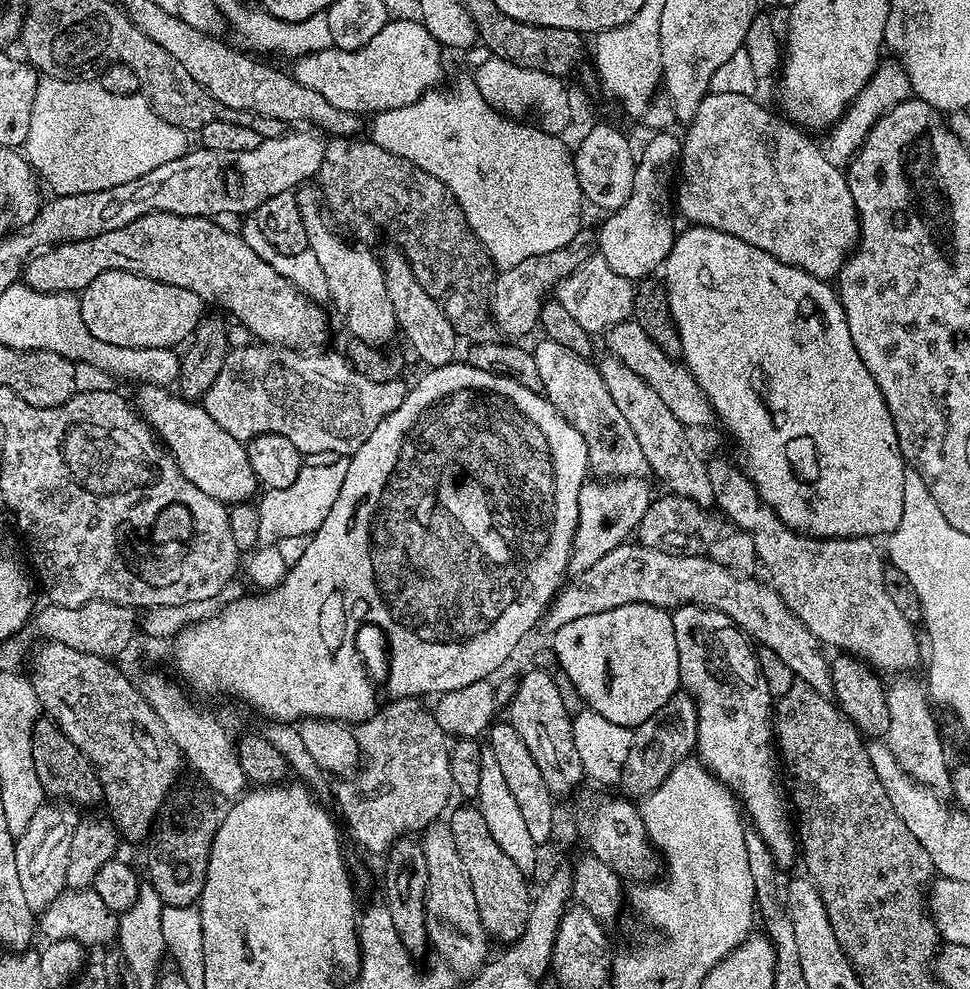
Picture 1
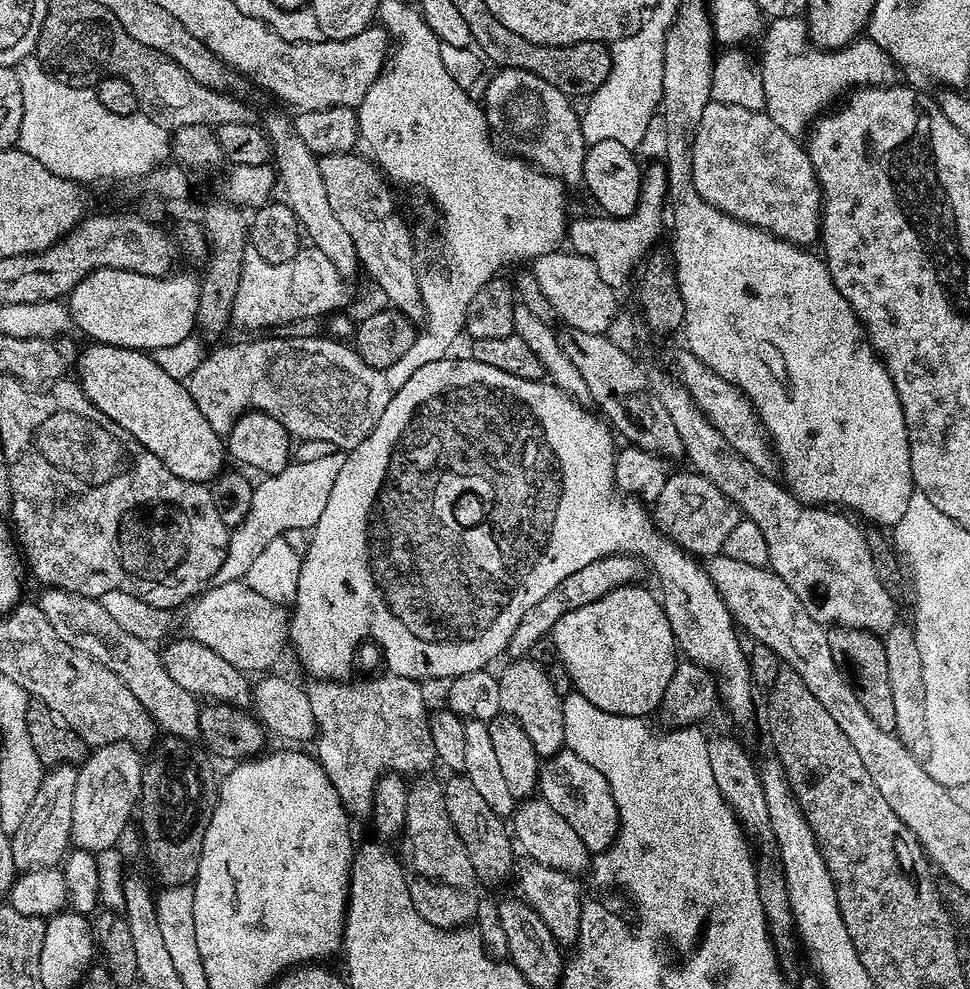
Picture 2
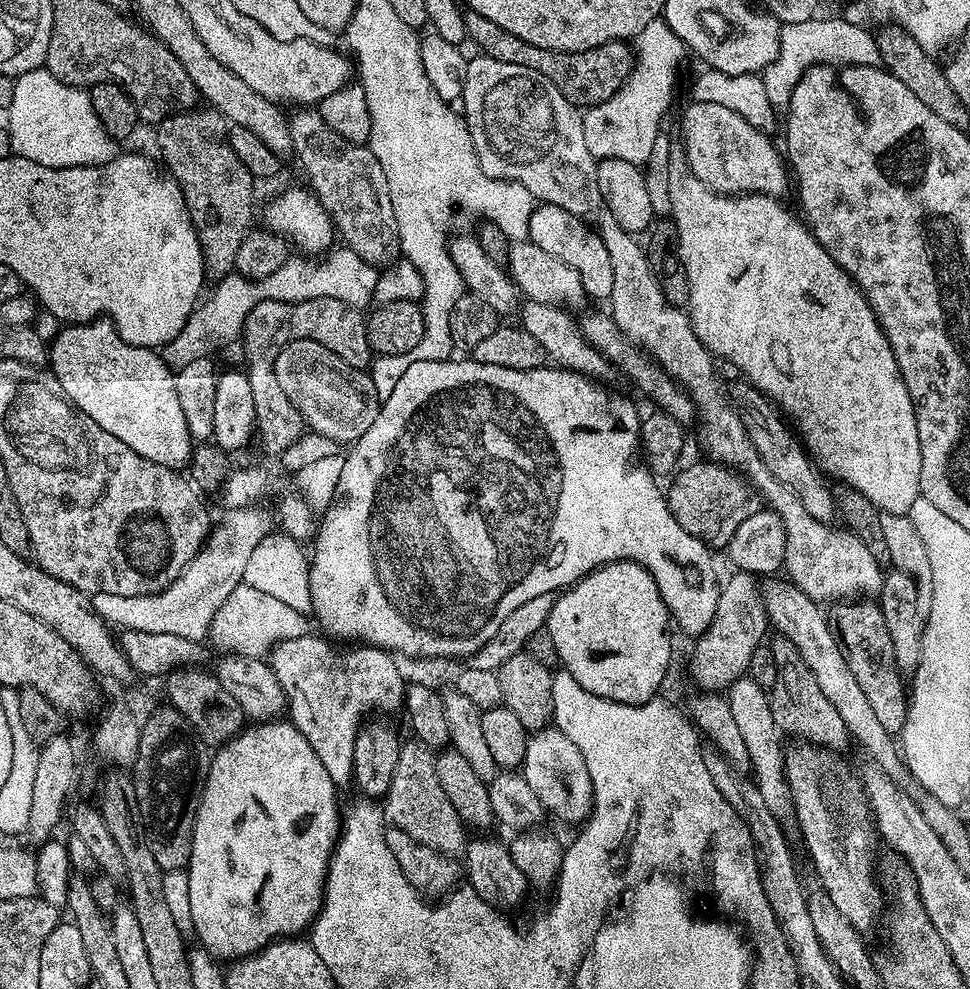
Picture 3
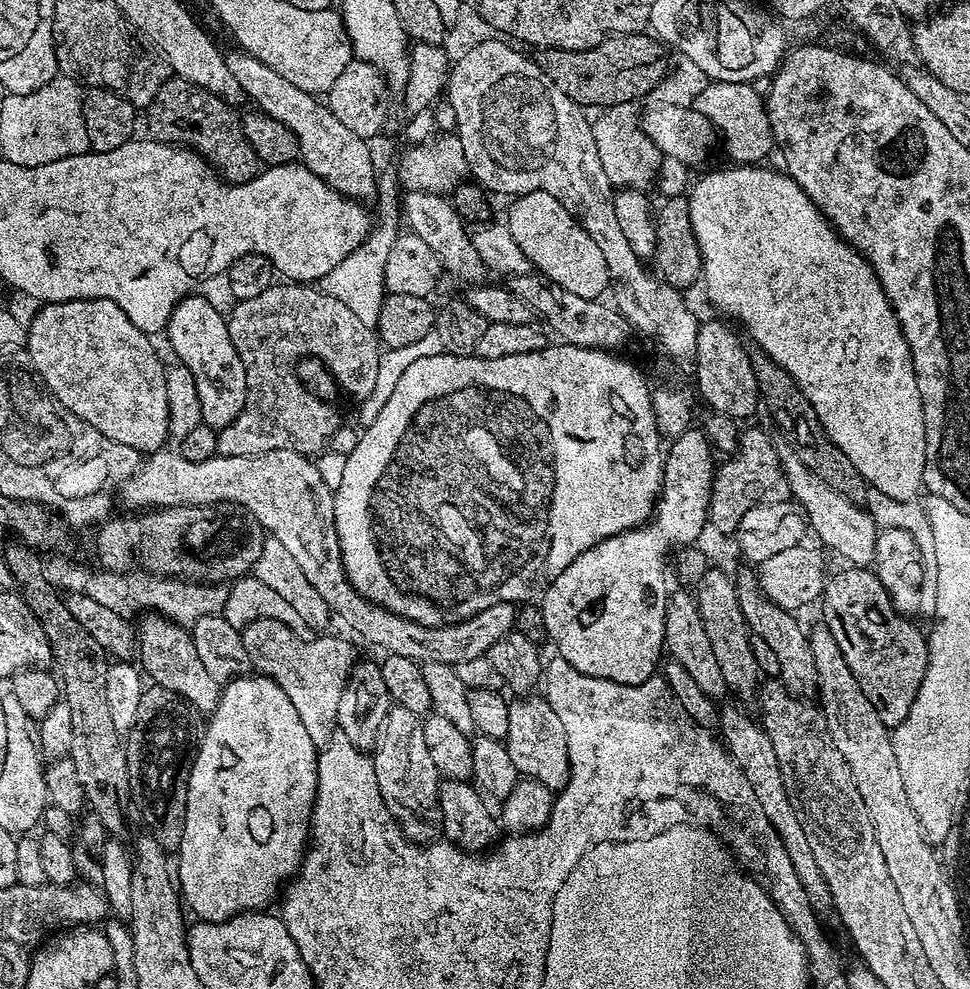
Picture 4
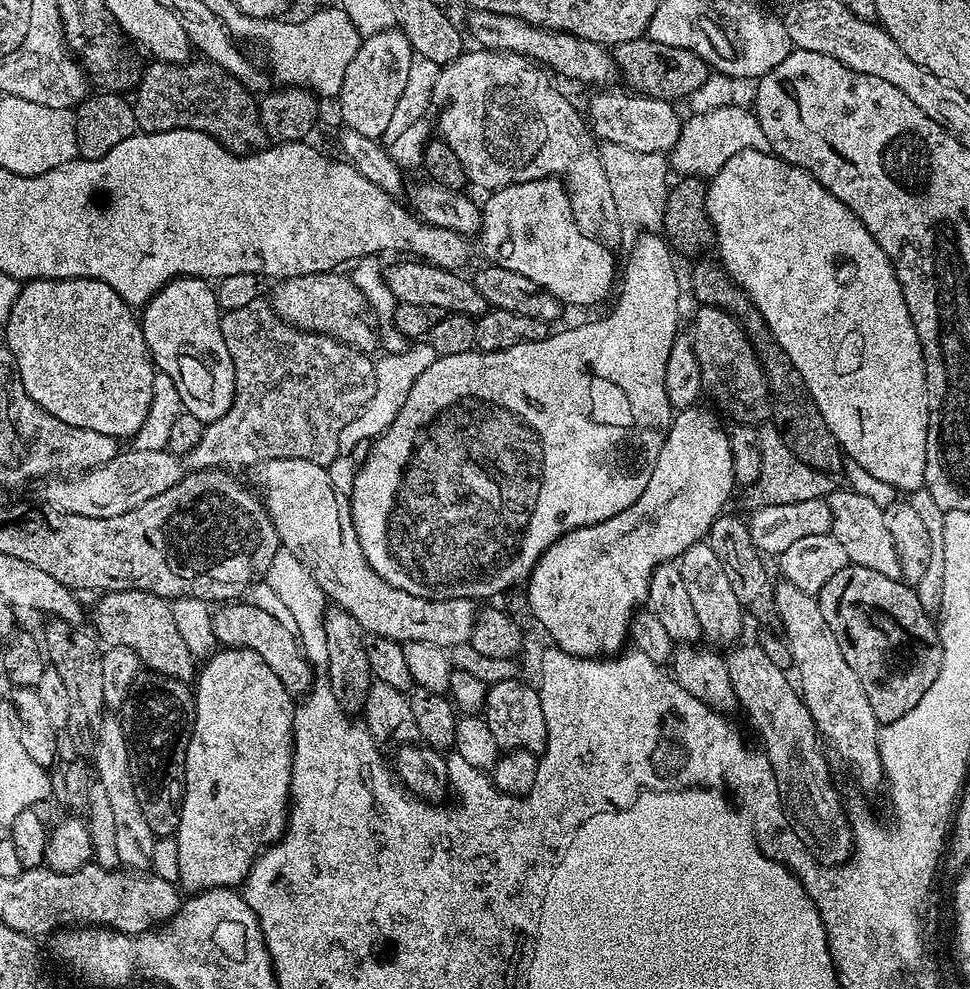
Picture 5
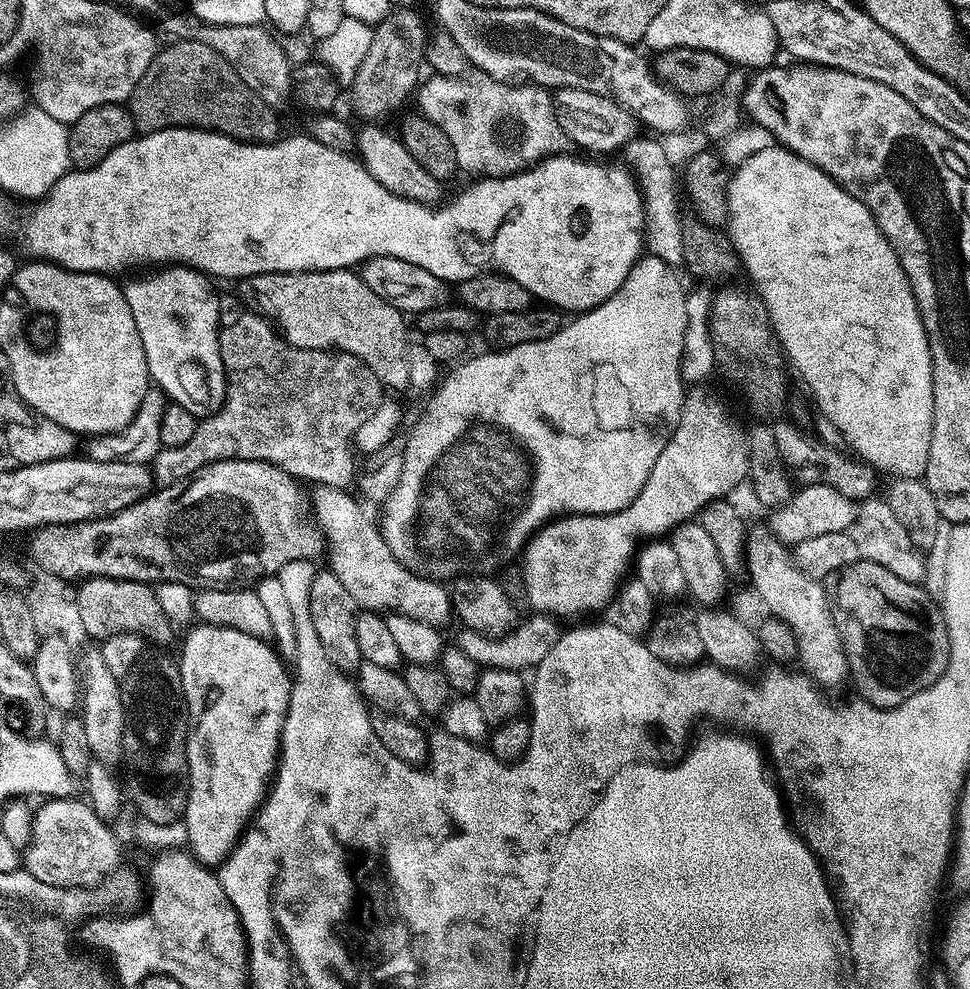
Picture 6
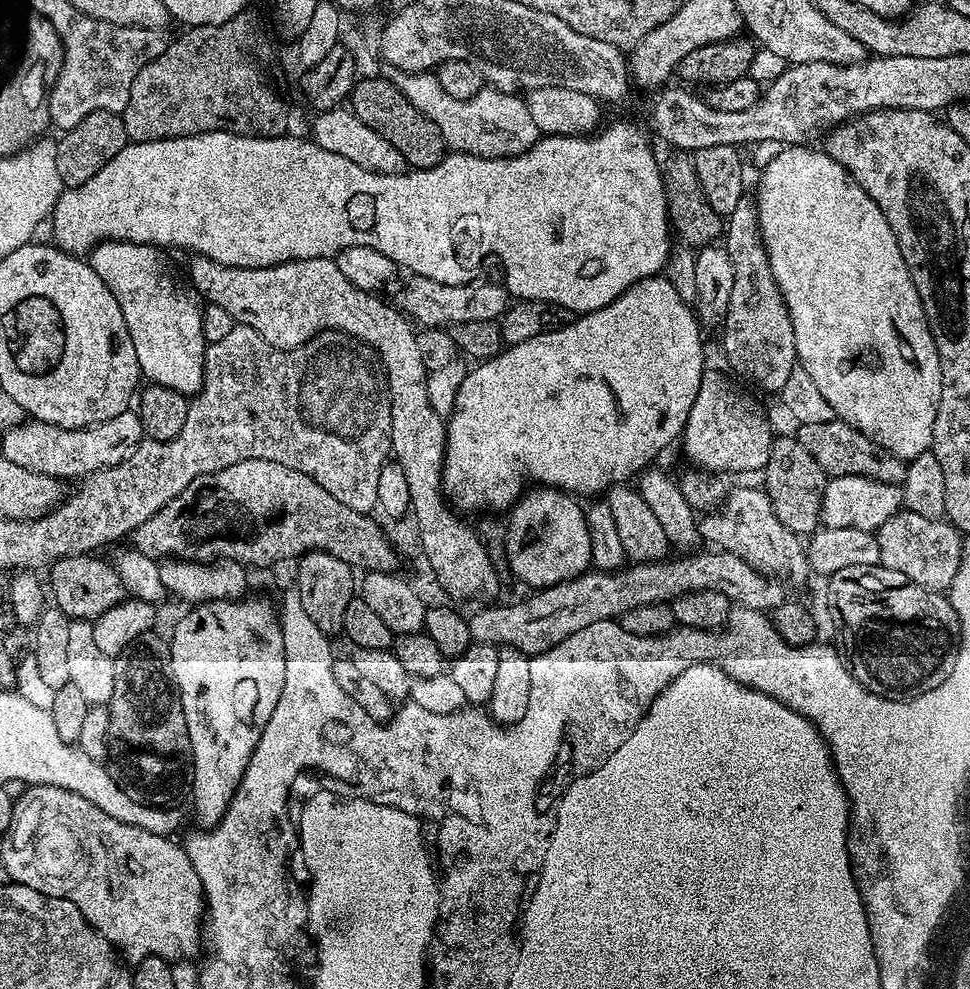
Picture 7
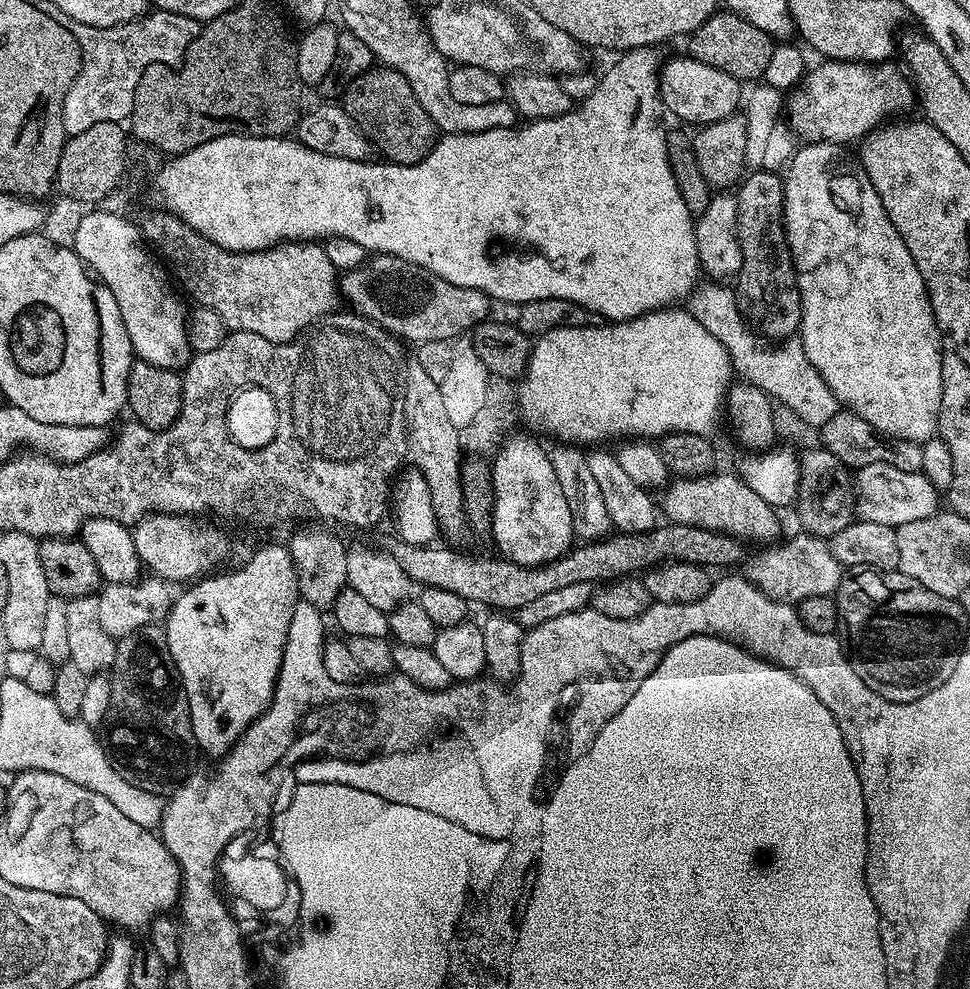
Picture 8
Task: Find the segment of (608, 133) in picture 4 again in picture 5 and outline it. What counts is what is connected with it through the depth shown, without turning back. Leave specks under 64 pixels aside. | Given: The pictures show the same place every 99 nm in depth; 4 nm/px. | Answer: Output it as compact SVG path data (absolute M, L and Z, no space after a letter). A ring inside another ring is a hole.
M605 143L600 144L600 157L606 170L606 182L610 182L610 194L614 194L623 239L632 242L641 234L659 233L664 223L670 187L669 161L654 152L639 152L626 146Z

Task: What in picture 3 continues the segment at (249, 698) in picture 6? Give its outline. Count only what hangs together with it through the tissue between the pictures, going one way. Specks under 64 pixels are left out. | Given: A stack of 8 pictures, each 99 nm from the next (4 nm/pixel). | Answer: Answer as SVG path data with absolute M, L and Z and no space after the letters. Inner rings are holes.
M273 718L253 723L227 744L217 747L215 752L208 765L204 790L200 793L192 835L192 853L186 869L189 876L190 928L191 931L196 931L196 936L200 939L199 947L213 958L221 958L220 956L239 958L259 952L274 940L299 937L303 933L300 931L304 927L305 931L320 915L324 903L324 881L328 878L328 863L332 861L332 850L340 838L342 808L336 805L338 785L332 781L330 774L326 774L326 766L322 766L322 758L314 754L314 746L310 746L310 742L306 742L306 738L296 729L295 724L287 719Z

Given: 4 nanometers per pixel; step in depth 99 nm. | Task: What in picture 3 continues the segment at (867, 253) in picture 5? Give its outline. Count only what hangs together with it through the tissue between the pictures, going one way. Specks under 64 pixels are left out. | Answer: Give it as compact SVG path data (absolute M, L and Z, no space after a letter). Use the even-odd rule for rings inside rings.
M673 143L670 150L670 206L672 207L670 218L676 223L676 247L680 261L684 263L686 278L689 279L689 300L686 311L692 319L694 334L698 334L698 338L708 347L713 357L725 356L740 371L739 375L749 384L753 384L759 392L764 393L789 421L796 420L795 431L821 473L829 477L832 475L833 481L854 486L854 490L862 490L862 494L866 494L866 498L870 498L870 502L874 502L874 506L880 509L881 513L893 512L894 515L903 516L921 496L920 443L914 406L910 402L906 382L902 382L894 350L890 350L890 342L886 342L886 334L870 302L850 278L850 274L846 274L846 270L842 270L842 266L838 266L838 262L834 262L830 254L826 254L826 250L814 238L807 223L795 211L792 213L786 205L780 203L784 202L775 196L755 194L723 196L713 188L706 187L694 174L694 170L690 170L690 162L684 153L683 143Z

